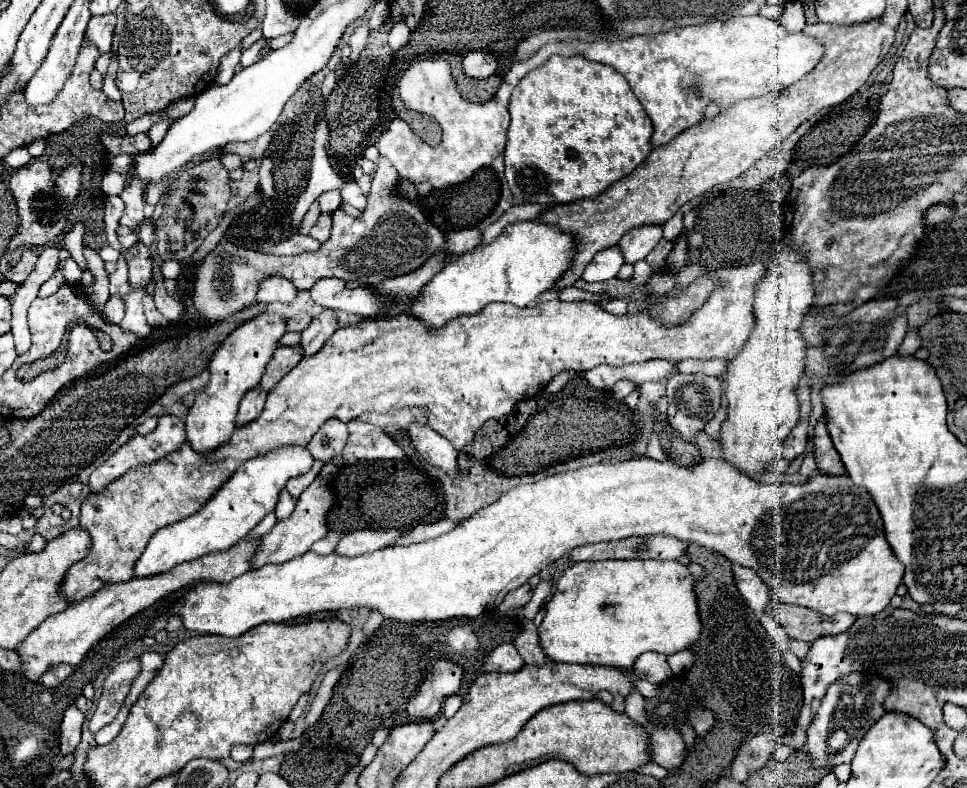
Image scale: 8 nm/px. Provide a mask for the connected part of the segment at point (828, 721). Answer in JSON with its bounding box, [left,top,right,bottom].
[804,673,892,767]

